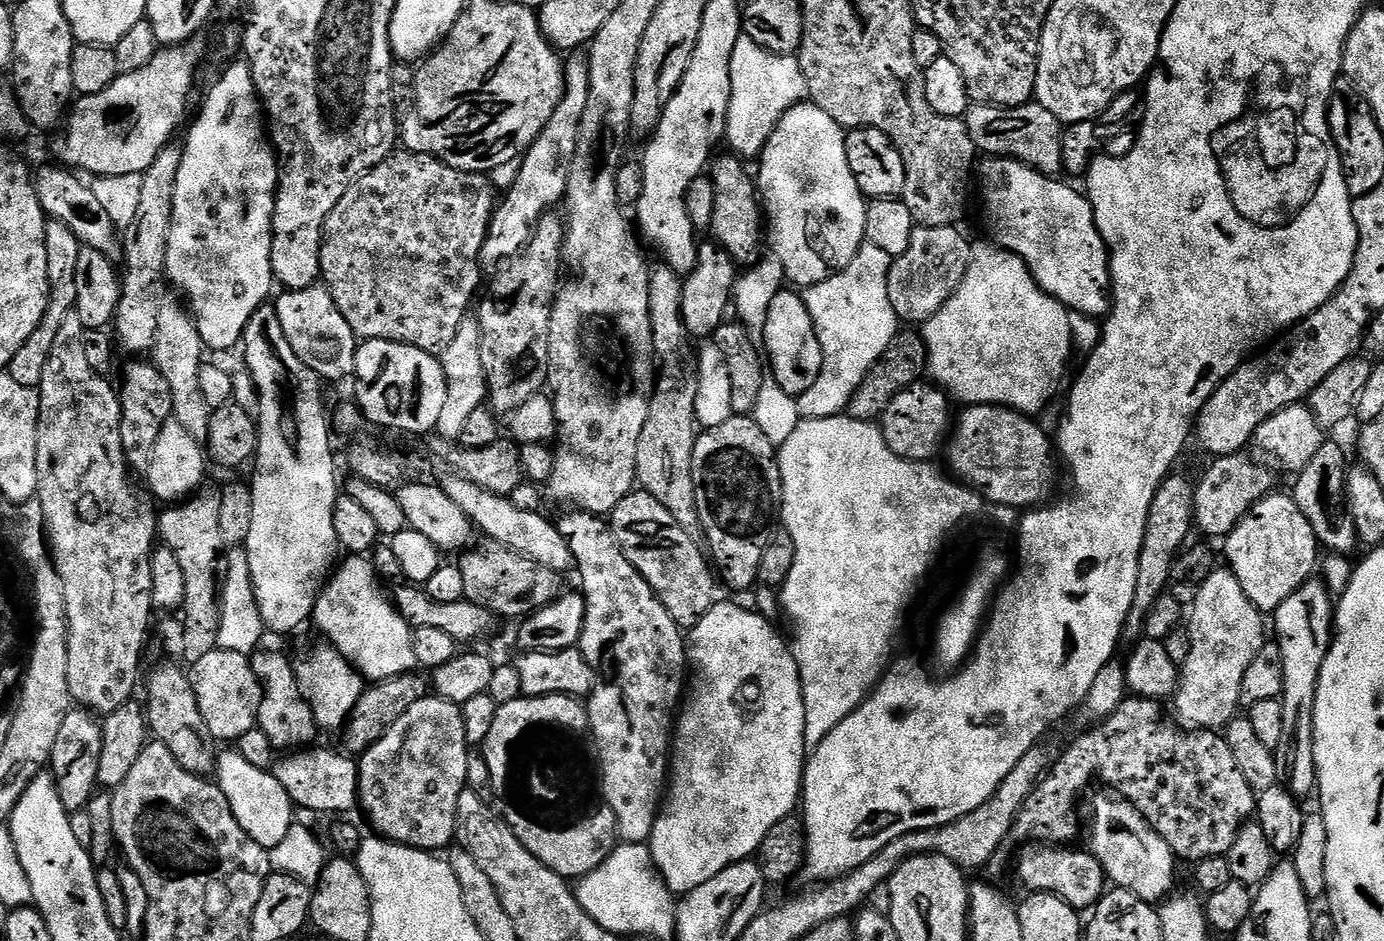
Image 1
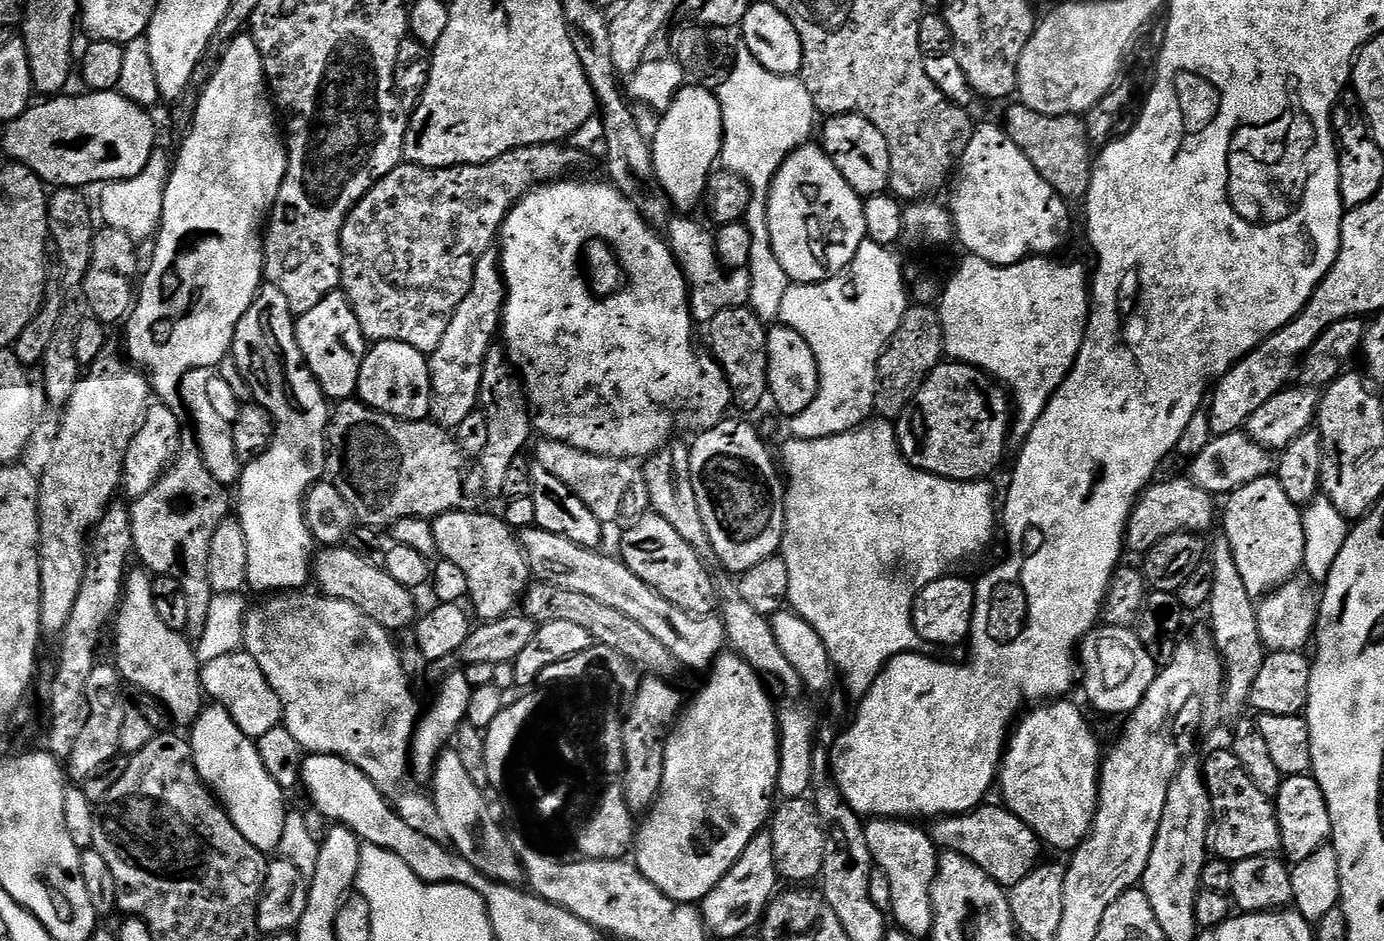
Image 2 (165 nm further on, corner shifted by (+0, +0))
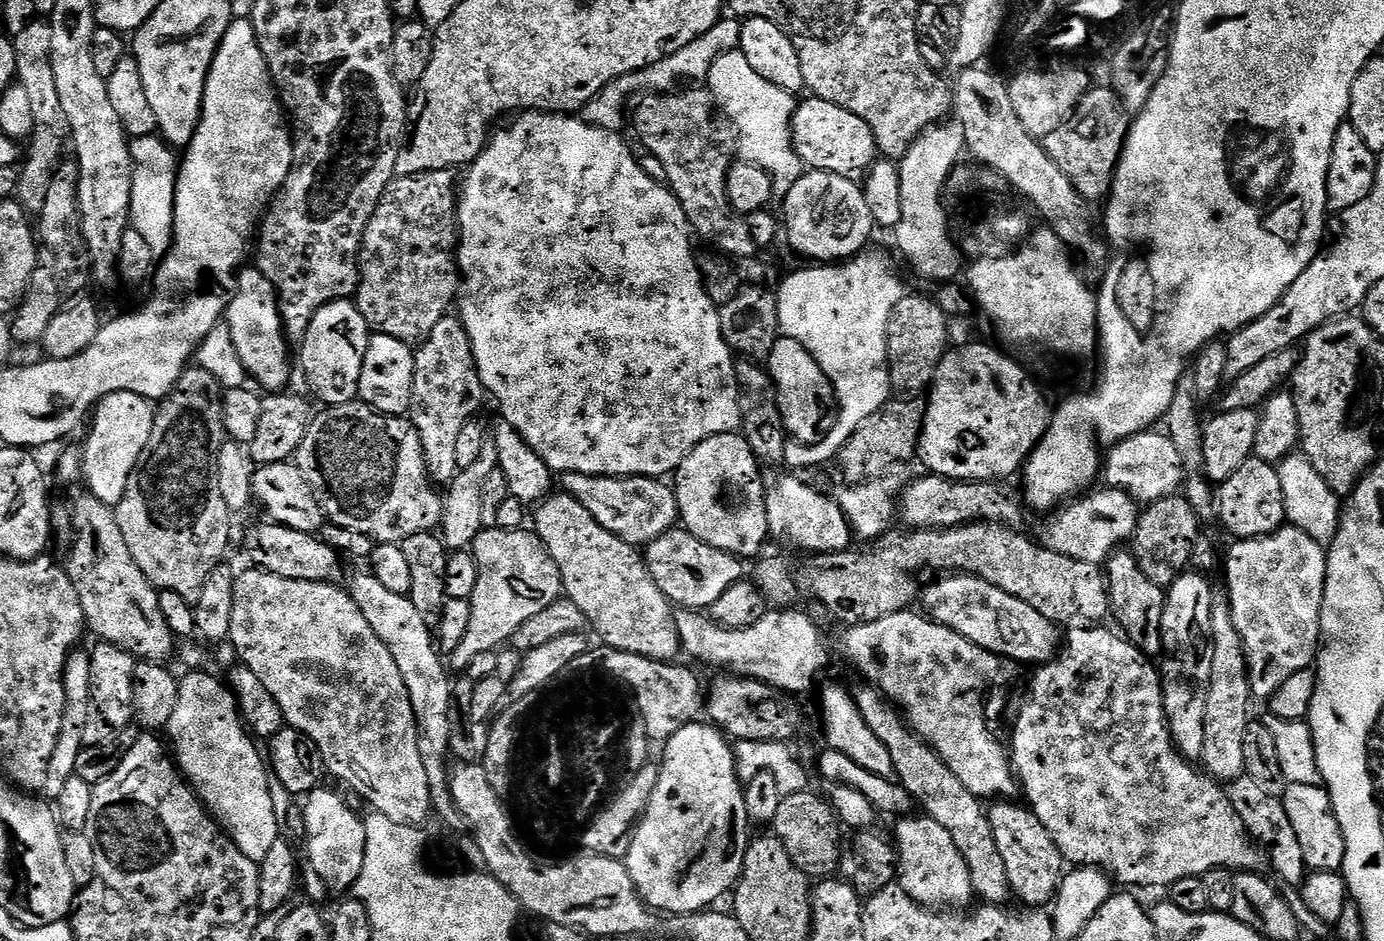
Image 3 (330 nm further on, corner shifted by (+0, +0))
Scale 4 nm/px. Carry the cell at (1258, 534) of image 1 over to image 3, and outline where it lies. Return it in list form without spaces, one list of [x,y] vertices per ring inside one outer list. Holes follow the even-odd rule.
[[[1255,458],[1238,466],[1238,470],[1234,470],[1234,474],[1230,474],[1230,478],[1219,485],[1218,520],[1233,532],[1236,540],[1257,540],[1259,536],[1268,536],[1271,532],[1285,527],[1286,506],[1284,505],[1284,491],[1279,471],[1273,465]]]

